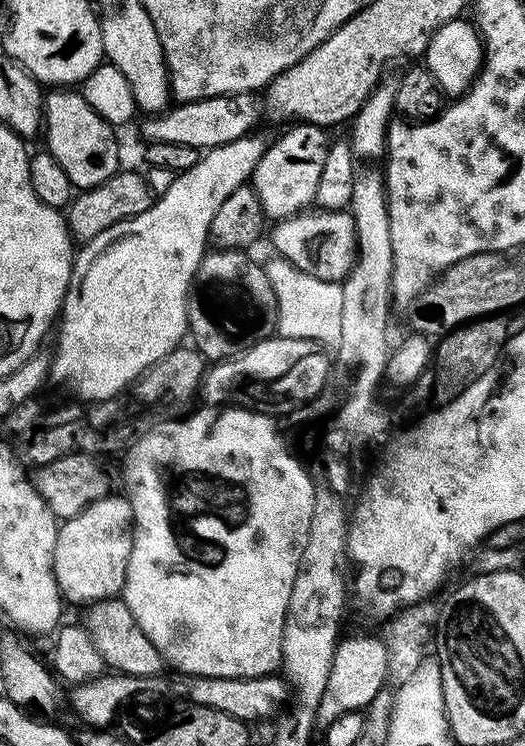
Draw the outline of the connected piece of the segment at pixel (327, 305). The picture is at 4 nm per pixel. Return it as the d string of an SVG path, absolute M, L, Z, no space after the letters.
M273 258L266 269L277 294L277 312L274 325L286 340L314 340L317 345L335 345L342 334L342 290L334 281L314 278L296 268L290 261Z

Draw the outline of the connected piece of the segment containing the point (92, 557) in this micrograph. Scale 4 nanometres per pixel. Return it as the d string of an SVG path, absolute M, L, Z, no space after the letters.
M116 495L104 496L98 502L86 506L86 510L82 510L82 514L63 521L59 525L60 533L56 543L56 581L60 586L60 595L69 605L91 606L98 600L110 600L123 593L130 554L134 550L136 515L132 509L131 499L127 495Z

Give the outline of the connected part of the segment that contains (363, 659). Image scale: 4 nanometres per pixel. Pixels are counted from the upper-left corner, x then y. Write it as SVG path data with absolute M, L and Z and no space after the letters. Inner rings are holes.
M345 635L336 645L336 653L330 666L330 678L318 702L317 725L326 730L335 720L342 718L342 714L367 709L368 703L378 693L385 691L387 684L384 683L389 683L389 680L385 641L376 636Z

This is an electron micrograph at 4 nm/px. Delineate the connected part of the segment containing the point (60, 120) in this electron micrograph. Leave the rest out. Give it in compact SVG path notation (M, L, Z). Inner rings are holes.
M53 87L44 96L43 147L58 161L62 170L66 170L66 175L70 178L73 189L93 188L106 182L106 178L110 178L115 172L121 171L120 144L112 132L115 132L113 125L107 124L96 113L94 106L90 106L90 102L86 102L83 91L73 90L71 87Z

